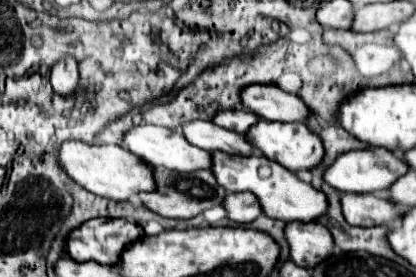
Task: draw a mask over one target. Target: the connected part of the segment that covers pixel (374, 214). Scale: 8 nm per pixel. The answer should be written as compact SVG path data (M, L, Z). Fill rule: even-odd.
M340 194L340 206L350 226L378 226L392 224L400 212L378 194Z

